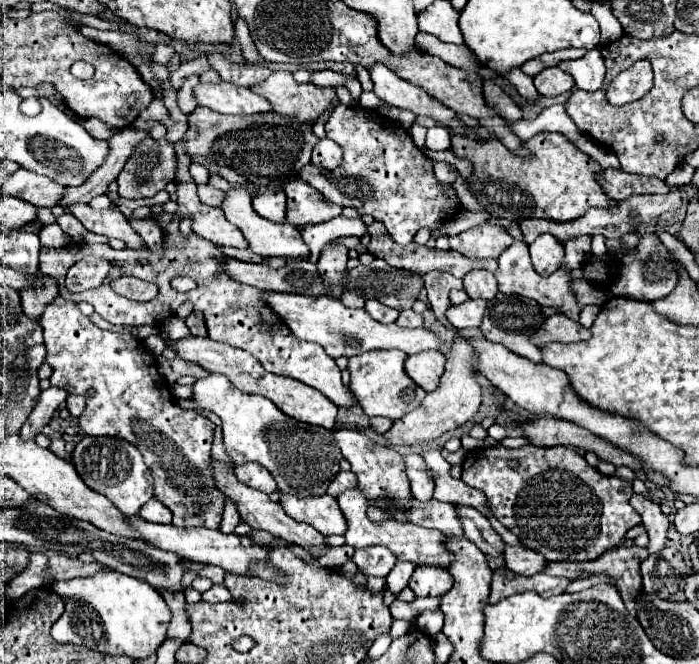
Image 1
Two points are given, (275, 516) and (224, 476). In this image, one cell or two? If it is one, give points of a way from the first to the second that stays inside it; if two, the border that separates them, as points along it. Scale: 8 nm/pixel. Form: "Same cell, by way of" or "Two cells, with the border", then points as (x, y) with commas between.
Same cell, by way of (248, 495)

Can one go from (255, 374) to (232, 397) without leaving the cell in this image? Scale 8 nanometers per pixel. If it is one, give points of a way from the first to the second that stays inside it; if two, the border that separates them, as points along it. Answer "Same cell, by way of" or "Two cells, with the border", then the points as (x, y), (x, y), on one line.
Two cells, with the border (210, 374), (220, 373), (227, 377), (231, 383), (234, 383), (239, 391), (249, 395), (266, 397), (285, 415), (297, 421), (316, 426)

